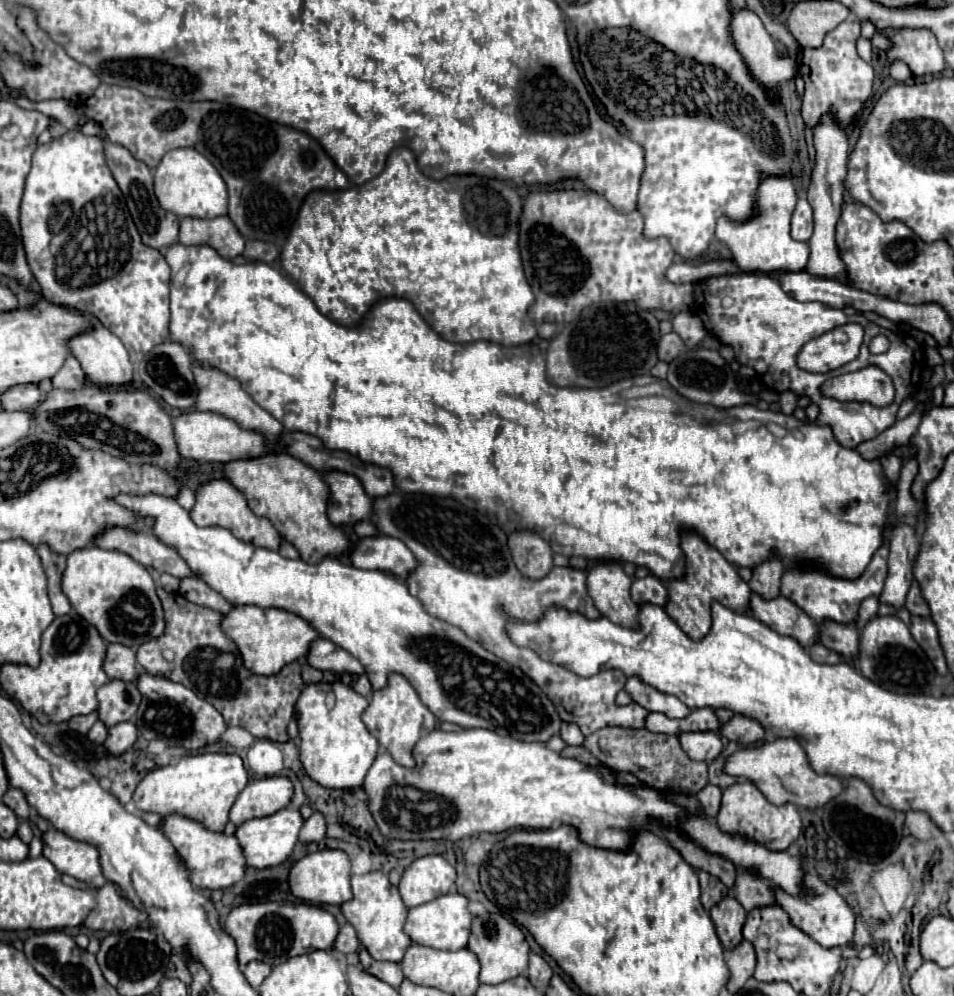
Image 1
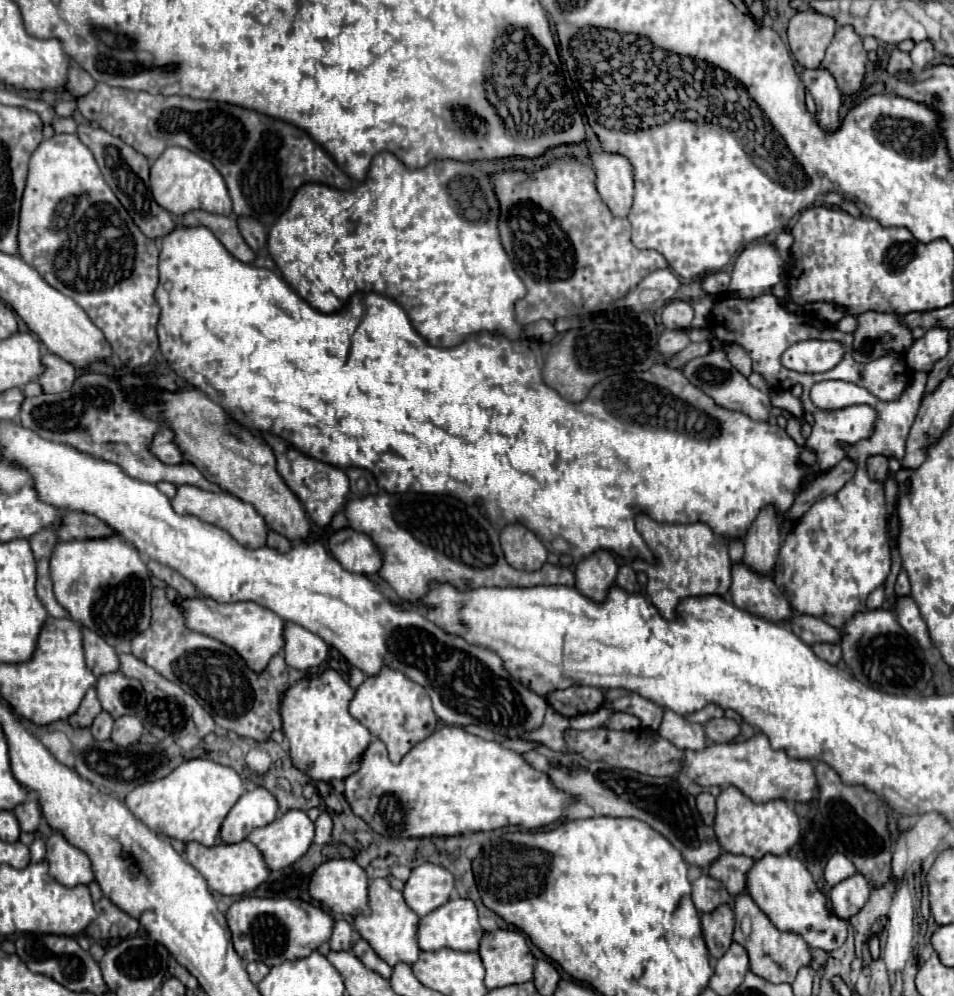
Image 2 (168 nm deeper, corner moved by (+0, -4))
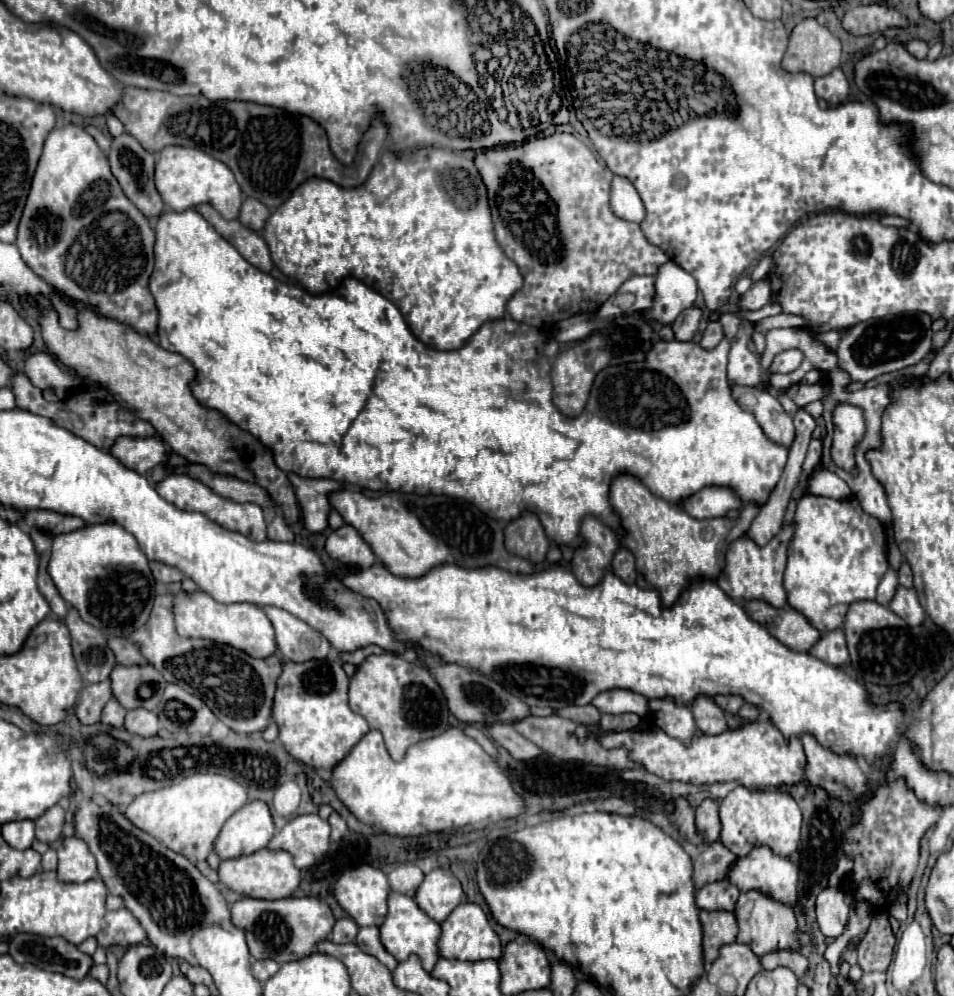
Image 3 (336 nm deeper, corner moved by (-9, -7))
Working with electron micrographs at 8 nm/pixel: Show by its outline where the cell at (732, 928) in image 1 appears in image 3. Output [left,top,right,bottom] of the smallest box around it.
[700,911,738,963]

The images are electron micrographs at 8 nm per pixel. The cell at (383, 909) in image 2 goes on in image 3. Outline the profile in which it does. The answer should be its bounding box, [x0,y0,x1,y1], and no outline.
[380,893,440,973]

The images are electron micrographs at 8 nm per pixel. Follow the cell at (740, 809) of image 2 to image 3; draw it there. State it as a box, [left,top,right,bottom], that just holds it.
[720,785,802,857]

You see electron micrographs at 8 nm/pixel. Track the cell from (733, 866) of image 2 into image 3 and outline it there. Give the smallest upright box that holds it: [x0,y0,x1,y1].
[694,841,736,889]

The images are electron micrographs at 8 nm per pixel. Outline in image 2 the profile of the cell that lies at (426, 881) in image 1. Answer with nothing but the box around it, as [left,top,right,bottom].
[403,864,453,916]

